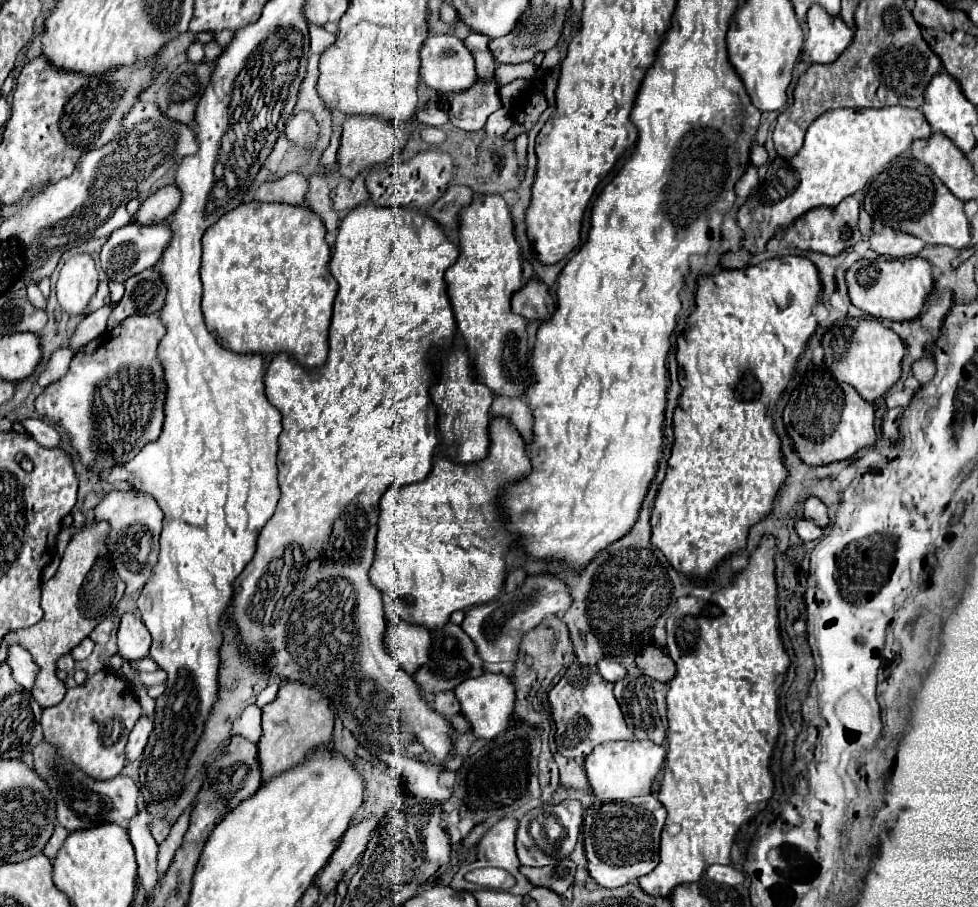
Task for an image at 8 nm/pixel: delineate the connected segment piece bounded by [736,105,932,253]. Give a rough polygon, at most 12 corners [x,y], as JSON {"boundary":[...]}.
{"boundary":[[830,109],[738,207],[756,253],[914,139],[920,109]]}

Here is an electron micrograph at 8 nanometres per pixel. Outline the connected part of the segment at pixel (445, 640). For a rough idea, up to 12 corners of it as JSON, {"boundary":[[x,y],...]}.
{"boundary":[[460,625],[432,631],[420,691],[450,691],[482,675],[482,659]]}

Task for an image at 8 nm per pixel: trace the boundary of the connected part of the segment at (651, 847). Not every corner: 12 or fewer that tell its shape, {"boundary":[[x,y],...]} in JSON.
{"boundary":[[654,793],[586,807],[590,877],[652,871],[666,809]]}

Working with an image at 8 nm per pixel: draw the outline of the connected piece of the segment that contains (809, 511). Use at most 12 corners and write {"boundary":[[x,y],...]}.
{"boundary":[[818,497],[804,501],[804,519],[828,525],[826,505]]}

